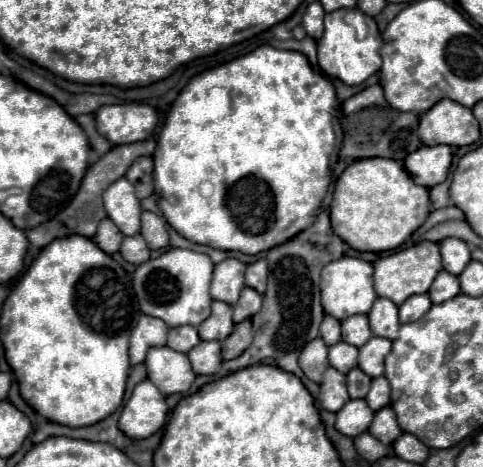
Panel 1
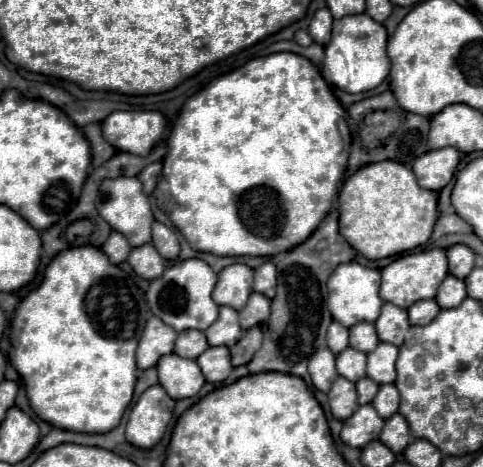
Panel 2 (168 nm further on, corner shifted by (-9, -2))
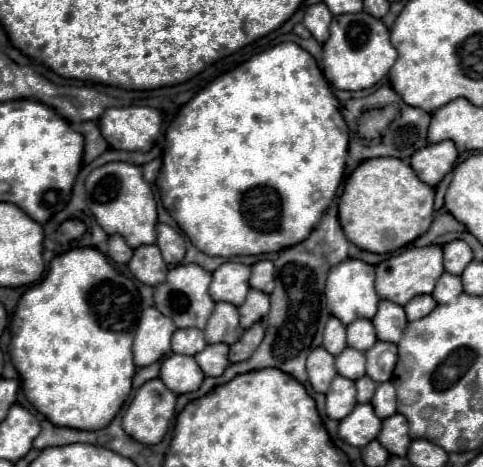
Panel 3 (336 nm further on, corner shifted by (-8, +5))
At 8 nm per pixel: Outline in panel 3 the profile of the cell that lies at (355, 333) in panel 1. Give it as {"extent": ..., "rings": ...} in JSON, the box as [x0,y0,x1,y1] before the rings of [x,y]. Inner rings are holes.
{"extent":[346,320,376,352],"rings":[[[354,320],[352,324],[346,326],[348,328],[348,346],[356,348],[360,352],[366,352],[368,348],[372,348],[372,344],[376,344],[376,332],[370,320]]]}

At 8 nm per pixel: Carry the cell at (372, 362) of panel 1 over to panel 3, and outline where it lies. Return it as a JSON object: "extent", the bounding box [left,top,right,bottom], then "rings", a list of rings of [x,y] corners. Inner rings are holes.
{"extent":[366,342,396,382],"rings":[[[376,342],[366,352],[366,374],[376,382],[388,382],[396,364],[396,346],[390,342]]]}

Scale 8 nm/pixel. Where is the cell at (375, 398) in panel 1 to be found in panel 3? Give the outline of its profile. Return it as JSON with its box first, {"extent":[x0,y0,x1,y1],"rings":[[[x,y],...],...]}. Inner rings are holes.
{"extent":[370,382,396,420],"rings":[[[392,382],[378,384],[370,404],[374,406],[376,416],[380,416],[382,420],[388,418],[388,416],[394,416],[396,414],[396,390],[394,390]]]}

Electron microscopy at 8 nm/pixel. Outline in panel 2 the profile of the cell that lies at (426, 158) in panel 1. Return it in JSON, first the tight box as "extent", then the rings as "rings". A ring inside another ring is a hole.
{"extent":[413,147,459,191],"rings":[[[443,147],[429,151],[413,161],[413,171],[421,187],[429,191],[441,191],[455,175],[459,165],[459,151],[455,147]]]}

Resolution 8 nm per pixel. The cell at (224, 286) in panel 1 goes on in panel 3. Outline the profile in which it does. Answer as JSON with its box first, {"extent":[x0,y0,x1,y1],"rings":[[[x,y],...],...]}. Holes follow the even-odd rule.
{"extent":[210,262,250,306],"rings":[[[224,262],[214,274],[210,284],[210,296],[214,302],[228,302],[240,306],[250,290],[250,266],[238,262]]]}

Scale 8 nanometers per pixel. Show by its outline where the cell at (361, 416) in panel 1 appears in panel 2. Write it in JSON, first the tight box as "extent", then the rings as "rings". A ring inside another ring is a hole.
{"extent":[341,405,383,447],"rings":[[[359,405],[359,409],[343,421],[343,431],[341,431],[341,439],[351,445],[351,447],[365,447],[369,441],[379,439],[381,435],[381,427],[383,427],[383,419],[377,415],[377,411],[373,409],[373,405]]]}

